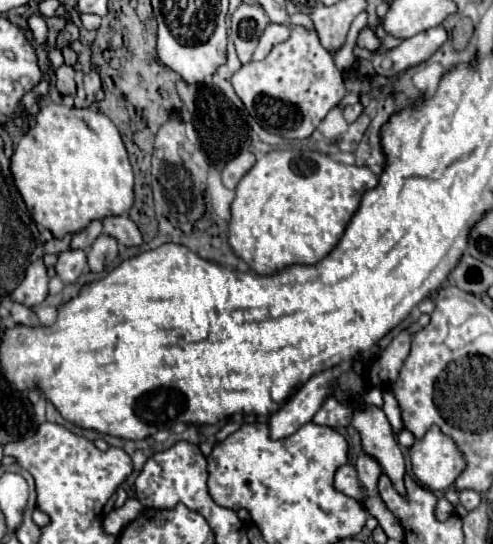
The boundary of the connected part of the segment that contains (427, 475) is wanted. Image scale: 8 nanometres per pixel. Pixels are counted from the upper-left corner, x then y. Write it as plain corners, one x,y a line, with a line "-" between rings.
435,425
421,441
411,447
411,465
415,479
429,491
445,491
463,471
463,457
449,437
443,437

